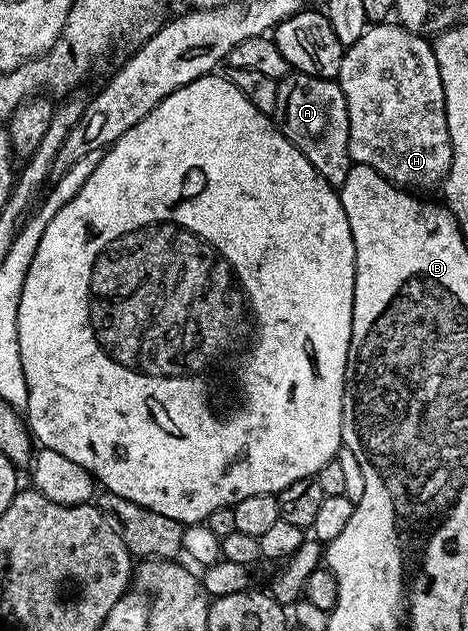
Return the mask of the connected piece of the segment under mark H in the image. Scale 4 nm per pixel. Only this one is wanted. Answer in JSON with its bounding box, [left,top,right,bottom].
[336,20,452,192]

